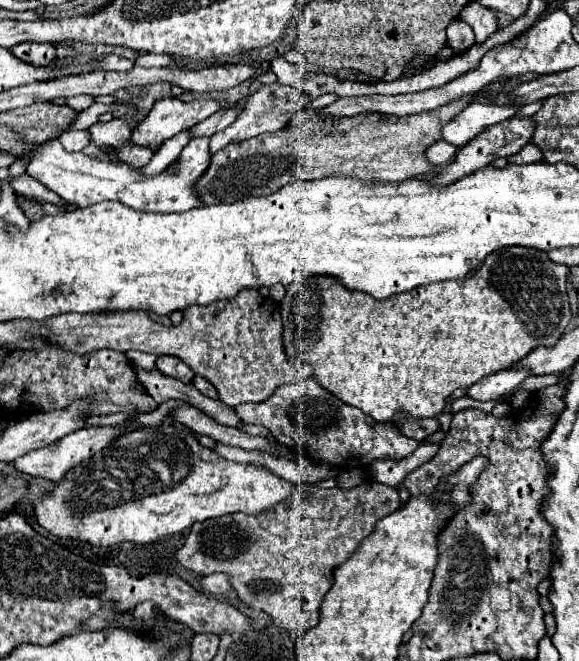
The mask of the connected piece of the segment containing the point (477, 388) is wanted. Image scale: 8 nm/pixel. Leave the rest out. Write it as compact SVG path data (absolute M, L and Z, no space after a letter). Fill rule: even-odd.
M514 367L508 371L500 371L500 373L482 377L476 385L472 385L468 389L468 397L478 399L478 401L496 401L502 395L514 393L528 375L532 375L530 369Z

